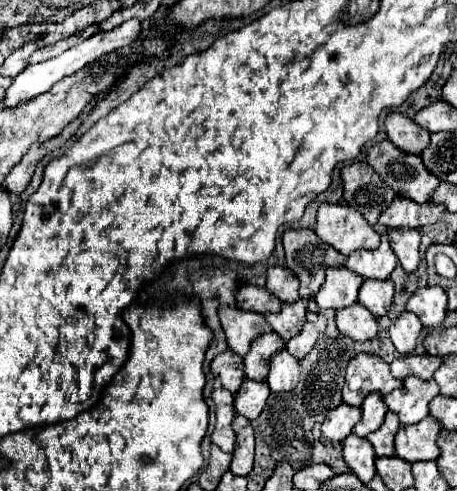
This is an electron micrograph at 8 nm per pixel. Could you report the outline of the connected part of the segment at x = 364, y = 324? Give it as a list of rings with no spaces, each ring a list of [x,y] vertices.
[[[359,302],[349,308],[337,310],[335,320],[337,320],[339,332],[357,342],[373,340],[377,336],[377,320]]]

